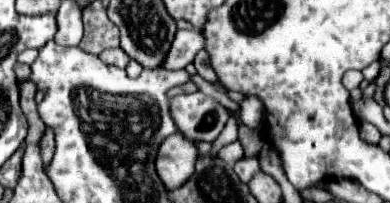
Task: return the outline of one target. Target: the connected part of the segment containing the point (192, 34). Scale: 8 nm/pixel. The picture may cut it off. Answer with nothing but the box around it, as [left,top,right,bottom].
[162,30,204,70]

